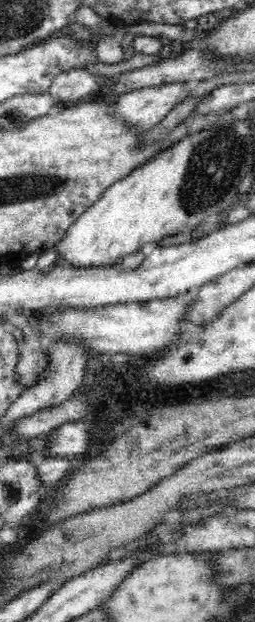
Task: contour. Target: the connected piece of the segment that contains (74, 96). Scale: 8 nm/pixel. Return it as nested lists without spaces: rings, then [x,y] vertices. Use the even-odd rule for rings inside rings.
[[[71,70],[71,72],[61,72],[53,80],[50,88],[50,96],[55,104],[61,102],[67,106],[79,105],[85,101],[91,101],[101,87],[94,81],[94,77],[87,74],[86,70]]]

